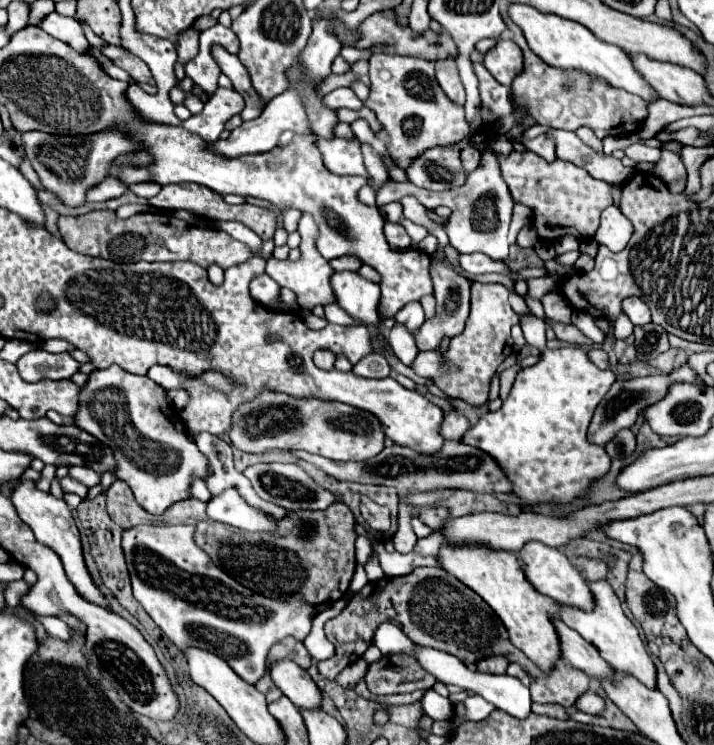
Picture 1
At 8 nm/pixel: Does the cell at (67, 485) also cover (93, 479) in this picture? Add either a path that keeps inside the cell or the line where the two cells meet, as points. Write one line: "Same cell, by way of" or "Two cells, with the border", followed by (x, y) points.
Two cells, with the border (69, 476), (72, 477), (72, 479), (77, 479), (78, 481), (80, 481), (80, 483), (84, 483), (84, 485), (88, 486), (89, 488)

